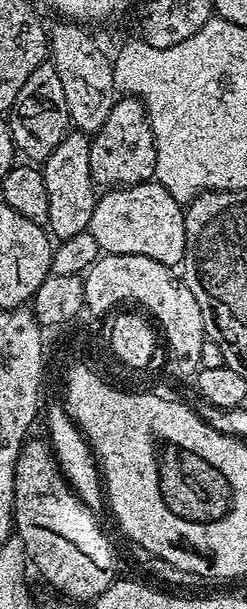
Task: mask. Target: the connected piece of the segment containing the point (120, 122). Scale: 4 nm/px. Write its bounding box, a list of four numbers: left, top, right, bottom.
[89,97,157,189]

